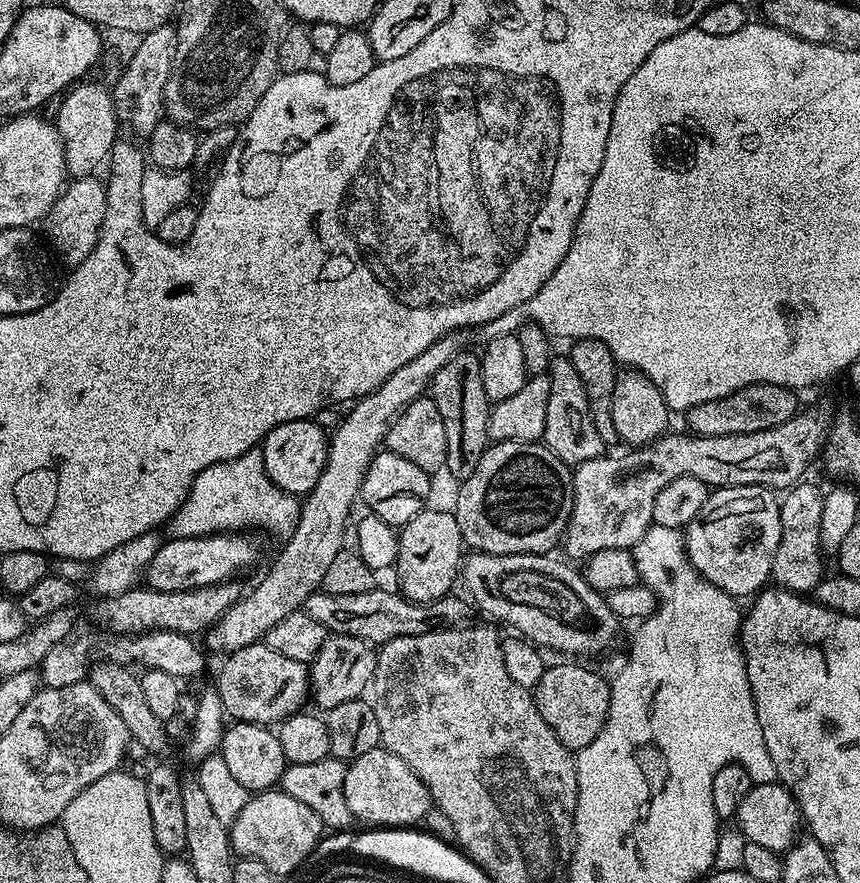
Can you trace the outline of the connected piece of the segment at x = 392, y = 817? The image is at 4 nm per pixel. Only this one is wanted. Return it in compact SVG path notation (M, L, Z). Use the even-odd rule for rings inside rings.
M383 746L362 754L361 758L347 765L343 793L346 794L347 806L353 817L361 819L368 826L408 828L417 825L416 822L434 806L427 784L404 759Z

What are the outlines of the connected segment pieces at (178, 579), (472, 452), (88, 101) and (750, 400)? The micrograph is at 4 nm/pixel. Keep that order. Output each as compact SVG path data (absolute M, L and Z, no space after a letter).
M223 534L182 539L165 539L160 545L158 554L154 554L154 558L150 558L147 568L142 573L143 579L146 581L147 587L158 590L159 592L194 590L202 586L218 584L223 580L233 577L239 567L242 568L251 562L252 548L243 538L245 537L240 534Z
M467 350L457 352L454 358L450 358L450 362L446 362L446 366L442 366L442 370L438 370L438 374L434 374L430 395L438 406L438 414L442 414L446 426L446 472L457 476L457 481L462 482L470 478L470 474L474 474L478 458L482 458L490 443L488 423L493 405L486 394L486 386L482 386L480 356Z
M80 82L67 89L59 101L54 123L64 147L64 166L67 175L72 178L91 177L100 163L112 155L112 147L117 144L116 128L118 121L112 105L112 93L100 84Z
M752 383L729 396L691 405L686 412L686 428L689 433L698 436L729 436L770 430L774 426L782 426L782 422L790 422L790 418L797 415L796 396L797 393L793 389L783 388L777 384Z

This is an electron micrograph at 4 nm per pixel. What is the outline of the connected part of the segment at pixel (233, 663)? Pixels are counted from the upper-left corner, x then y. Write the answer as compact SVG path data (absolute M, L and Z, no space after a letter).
M257 642L242 650L231 653L228 660L220 668L220 677L214 684L215 691L220 693L220 707L227 712L233 721L241 724L263 724L265 726L279 725L287 716L305 707L304 699L310 696L310 668L308 664L294 662L294 658L286 658L286 654L278 654L266 642Z

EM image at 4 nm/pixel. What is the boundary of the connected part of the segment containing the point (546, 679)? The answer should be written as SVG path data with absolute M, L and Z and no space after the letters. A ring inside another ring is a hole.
M580 662L568 663L572 664L545 667L542 678L536 683L534 699L538 714L546 718L546 726L558 734L558 742L567 748L579 750L598 740L598 730L602 730L606 722L614 693L609 681L603 680L598 673L583 668Z

